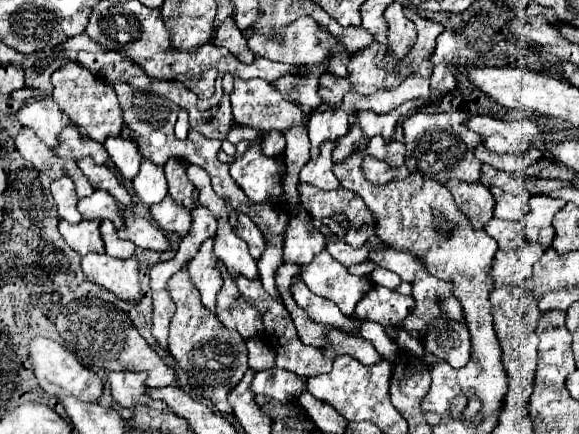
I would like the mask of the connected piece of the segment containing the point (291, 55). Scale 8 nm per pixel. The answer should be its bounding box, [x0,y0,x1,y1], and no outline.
[248,16,350,76]

